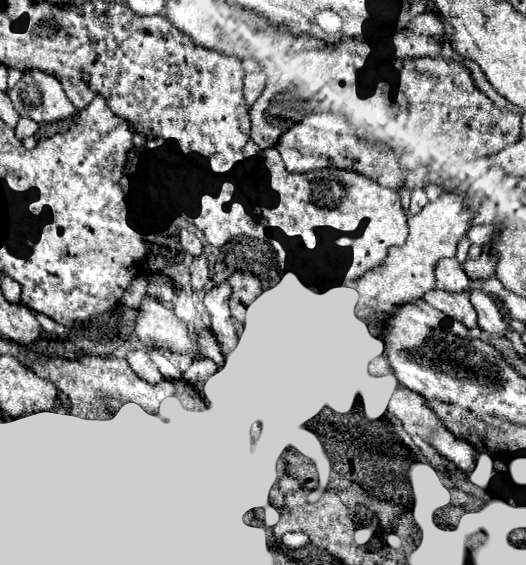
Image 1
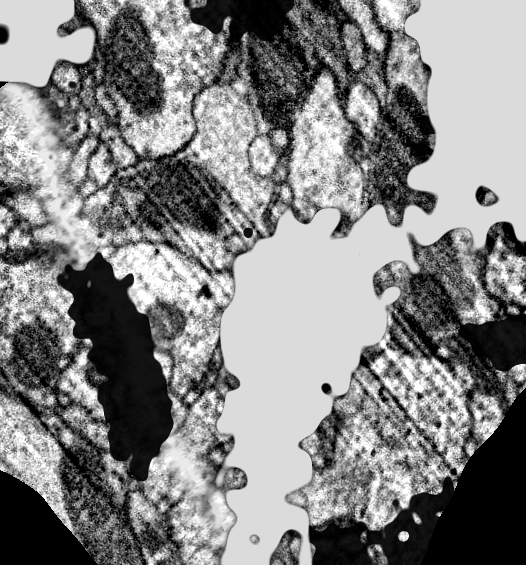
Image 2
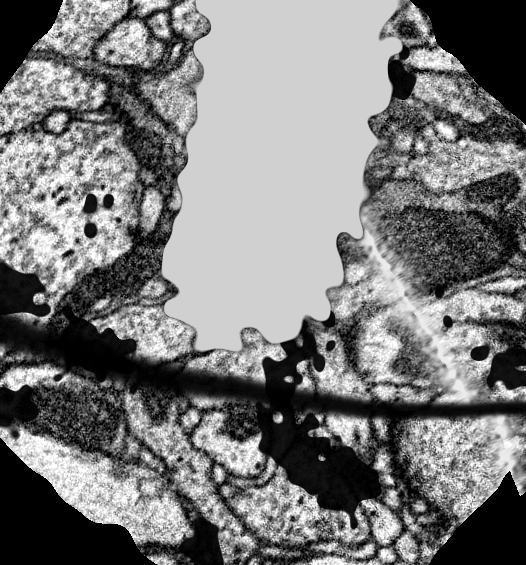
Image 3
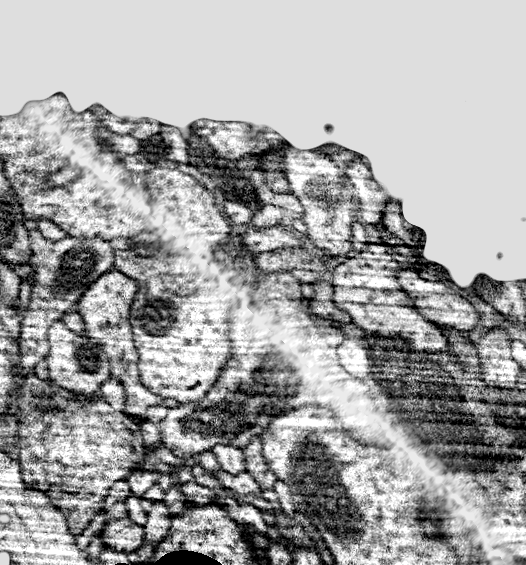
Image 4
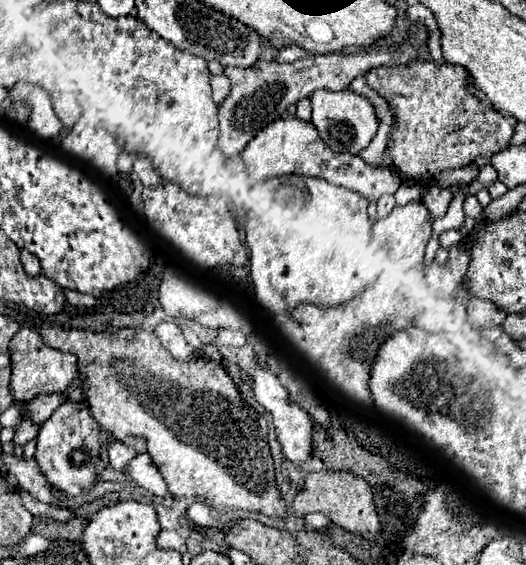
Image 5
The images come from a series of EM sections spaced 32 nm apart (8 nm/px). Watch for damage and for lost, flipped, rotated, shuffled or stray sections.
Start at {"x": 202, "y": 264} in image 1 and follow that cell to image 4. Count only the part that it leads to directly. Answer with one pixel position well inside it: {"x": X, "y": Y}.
{"x": 268, "y": 217}

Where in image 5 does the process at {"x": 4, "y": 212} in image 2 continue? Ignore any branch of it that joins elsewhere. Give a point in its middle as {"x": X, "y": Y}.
{"x": 516, "y": 165}

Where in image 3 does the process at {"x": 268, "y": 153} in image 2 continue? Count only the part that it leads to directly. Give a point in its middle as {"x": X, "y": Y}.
{"x": 354, "y": 272}

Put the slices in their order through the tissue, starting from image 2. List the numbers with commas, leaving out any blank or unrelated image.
2, 4, 5, 1, 3

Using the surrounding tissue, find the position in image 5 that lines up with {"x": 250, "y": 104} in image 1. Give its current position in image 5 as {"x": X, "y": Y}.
{"x": 218, "y": 107}

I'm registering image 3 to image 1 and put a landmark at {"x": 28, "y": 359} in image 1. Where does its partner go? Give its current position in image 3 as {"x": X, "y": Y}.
{"x": 115, "y": 73}

